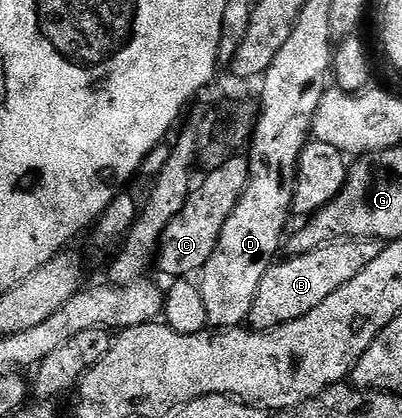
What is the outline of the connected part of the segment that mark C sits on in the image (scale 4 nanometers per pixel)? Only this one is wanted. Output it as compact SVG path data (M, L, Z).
M226 156L205 177L205 182L198 184L187 199L187 207L167 223L167 231L163 231L161 242L155 258L156 268L161 268L169 279L189 279L200 274L201 268L211 259L215 247L219 243L219 235L223 235L223 227L227 219L231 219L231 211L239 203L243 191L249 182L249 159Z

